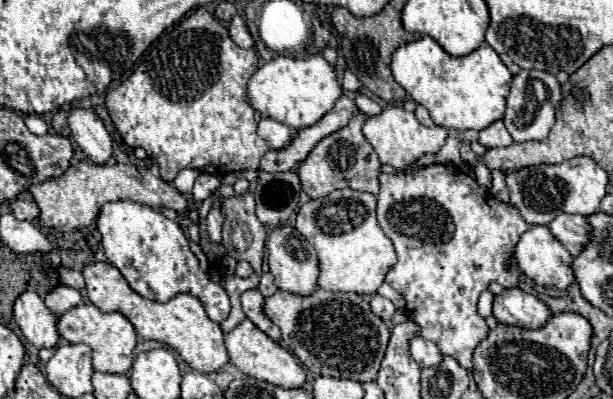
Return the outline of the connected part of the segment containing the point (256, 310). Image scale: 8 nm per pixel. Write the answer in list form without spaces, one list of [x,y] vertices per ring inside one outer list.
[[[245,290],[243,294],[241,294],[241,306],[243,306],[243,312],[245,312],[245,316],[259,328],[259,330],[263,330],[271,340],[275,340],[277,344],[279,344],[279,340],[281,340],[281,332],[279,332],[279,328],[267,318],[267,316],[263,316],[261,312],[263,312],[263,296],[261,296],[261,292],[259,290]]]

